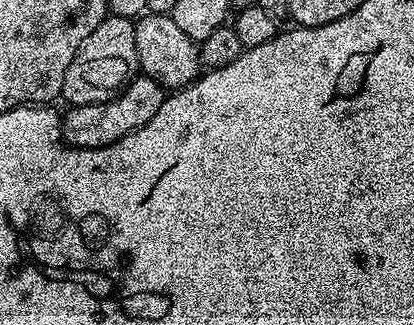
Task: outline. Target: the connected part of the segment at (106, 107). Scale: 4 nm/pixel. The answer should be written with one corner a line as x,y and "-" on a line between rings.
145,76
131,78
129,84
117,96
107,102
97,102
87,106
75,106
67,109
67,114
61,119
63,139
69,145
79,146
82,150
88,148
100,148
113,142
120,141
124,136
136,132
156,112
160,112
160,104
164,104
167,91
155,80

